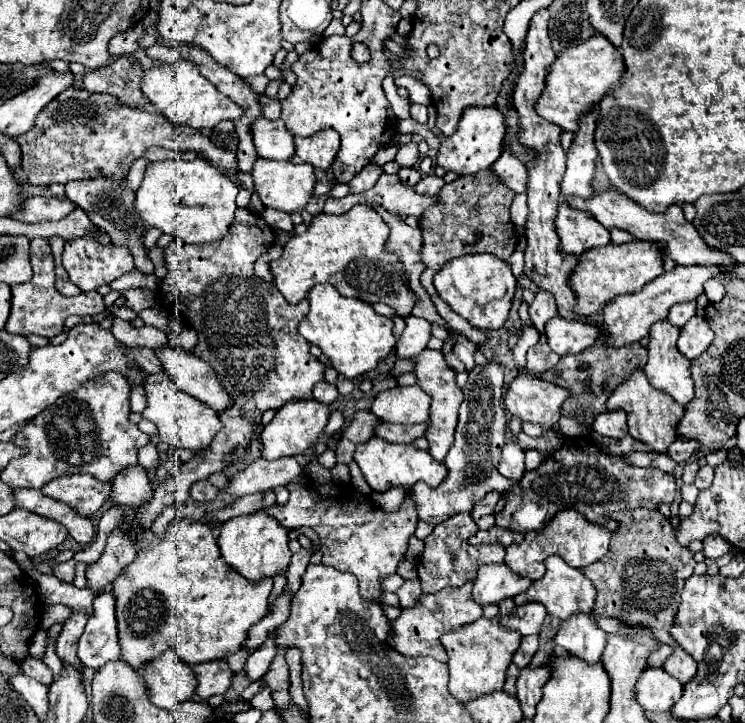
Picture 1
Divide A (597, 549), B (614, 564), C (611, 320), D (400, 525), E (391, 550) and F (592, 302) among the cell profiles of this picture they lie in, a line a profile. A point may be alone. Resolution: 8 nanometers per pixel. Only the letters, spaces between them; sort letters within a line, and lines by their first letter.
A
B
C
D E
F

